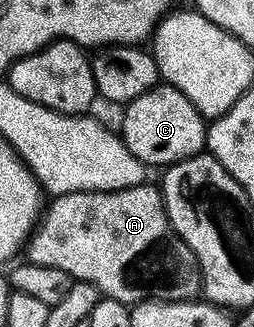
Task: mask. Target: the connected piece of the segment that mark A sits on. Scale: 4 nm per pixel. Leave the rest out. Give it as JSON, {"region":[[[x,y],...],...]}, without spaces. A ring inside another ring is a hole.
{"region":[[[150,182],[116,192],[70,192],[54,197],[27,238],[25,260],[37,266],[57,266],[57,270],[65,270],[72,281],[89,282],[106,299],[128,306],[150,299],[197,300],[203,291],[203,276],[195,255],[173,230],[163,205],[162,191]]]}

